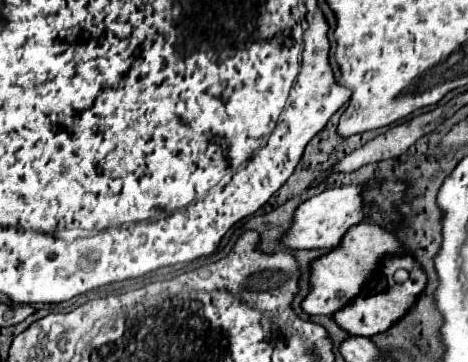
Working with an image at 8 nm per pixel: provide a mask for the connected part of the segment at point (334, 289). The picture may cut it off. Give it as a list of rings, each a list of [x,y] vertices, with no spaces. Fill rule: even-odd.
[[[353,225],[343,237],[343,241],[333,247],[329,253],[311,261],[311,275],[309,275],[309,293],[301,301],[301,309],[309,315],[327,315],[331,317],[339,311],[345,303],[349,303],[361,287],[365,287],[367,277],[377,269],[377,263],[387,255],[399,255],[401,245],[397,237],[389,231],[383,231],[375,225]]]

